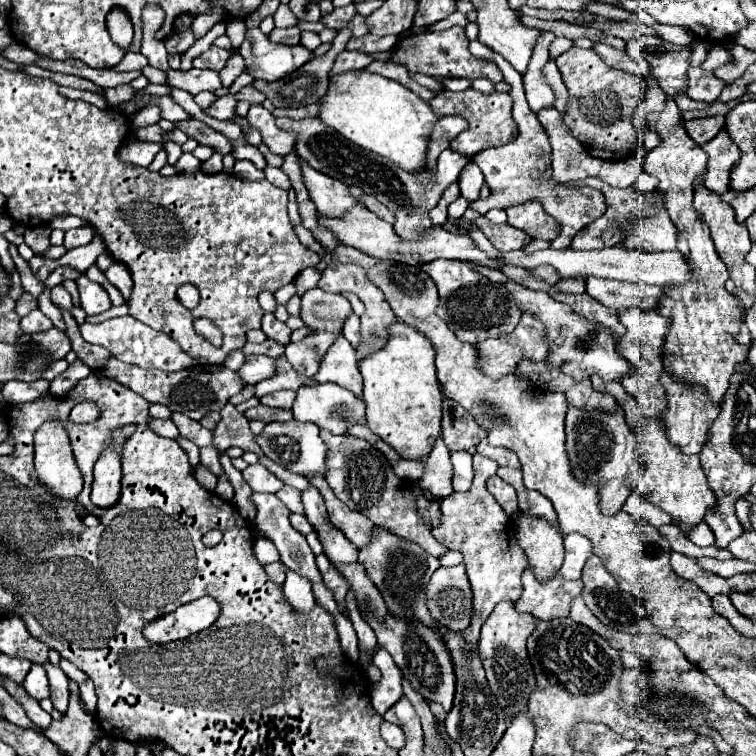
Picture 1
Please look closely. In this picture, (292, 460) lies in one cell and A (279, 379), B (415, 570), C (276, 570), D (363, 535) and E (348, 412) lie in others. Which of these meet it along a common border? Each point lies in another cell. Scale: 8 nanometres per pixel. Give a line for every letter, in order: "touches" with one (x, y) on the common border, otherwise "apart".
A: apart
B: apart
C: apart
D: touches (315, 472)
E: touches (307, 421)

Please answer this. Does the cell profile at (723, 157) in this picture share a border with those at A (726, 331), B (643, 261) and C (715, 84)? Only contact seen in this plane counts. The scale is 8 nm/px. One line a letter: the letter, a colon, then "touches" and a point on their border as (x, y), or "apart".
A: touches (707, 158)
B: apart
C: apart

